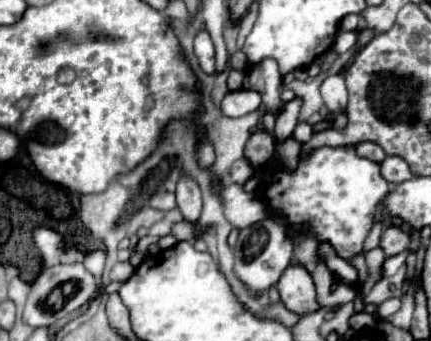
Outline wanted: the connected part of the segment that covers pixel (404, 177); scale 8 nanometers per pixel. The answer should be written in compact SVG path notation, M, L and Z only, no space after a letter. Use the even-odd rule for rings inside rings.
M387 155L383 159L381 175L391 183L403 183L403 181L409 181L413 177L407 161L401 157L395 157L395 155Z

